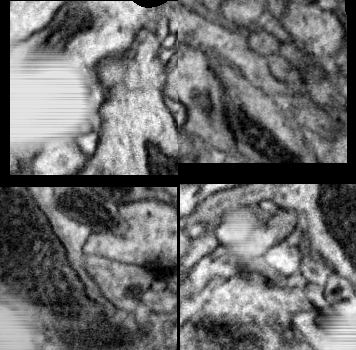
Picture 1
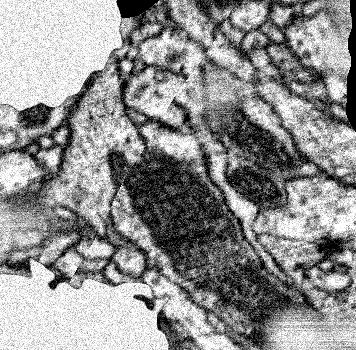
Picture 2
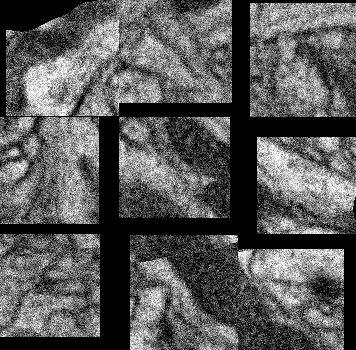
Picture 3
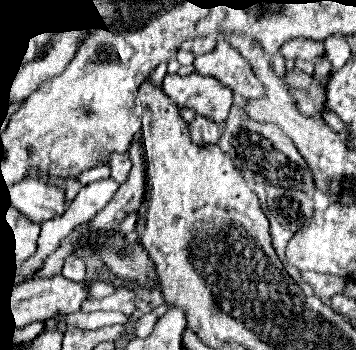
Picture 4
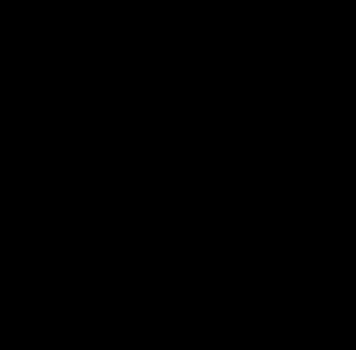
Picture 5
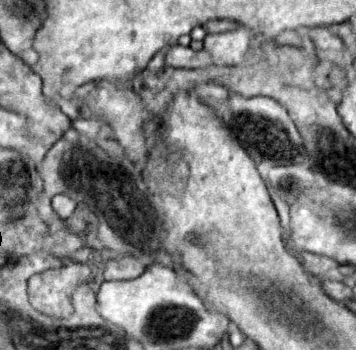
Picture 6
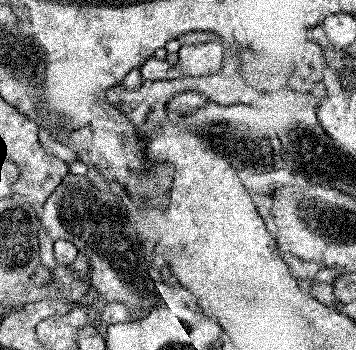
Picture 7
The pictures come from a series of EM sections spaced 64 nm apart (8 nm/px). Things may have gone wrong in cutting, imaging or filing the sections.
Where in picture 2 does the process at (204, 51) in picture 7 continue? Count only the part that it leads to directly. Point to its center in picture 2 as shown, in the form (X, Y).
(172, 51)

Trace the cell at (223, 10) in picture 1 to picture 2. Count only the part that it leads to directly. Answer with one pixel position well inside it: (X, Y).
(246, 16)

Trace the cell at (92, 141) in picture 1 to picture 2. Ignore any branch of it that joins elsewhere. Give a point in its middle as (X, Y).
(52, 158)

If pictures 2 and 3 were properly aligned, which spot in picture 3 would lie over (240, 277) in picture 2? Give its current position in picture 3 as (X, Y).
(239, 320)

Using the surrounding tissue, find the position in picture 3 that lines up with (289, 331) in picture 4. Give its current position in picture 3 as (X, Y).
(258, 344)

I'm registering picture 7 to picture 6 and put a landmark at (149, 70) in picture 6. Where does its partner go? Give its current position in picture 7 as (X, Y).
(126, 85)

